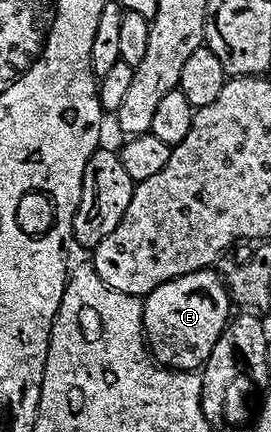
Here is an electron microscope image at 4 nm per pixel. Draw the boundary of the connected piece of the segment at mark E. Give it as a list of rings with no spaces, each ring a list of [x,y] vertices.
[[[213,267],[201,268],[172,278],[156,286],[142,300],[142,334],[154,363],[175,370],[198,370],[206,363],[208,354],[212,354],[216,338],[220,338],[232,315],[232,301],[230,293],[226,291],[226,281],[214,271]]]

